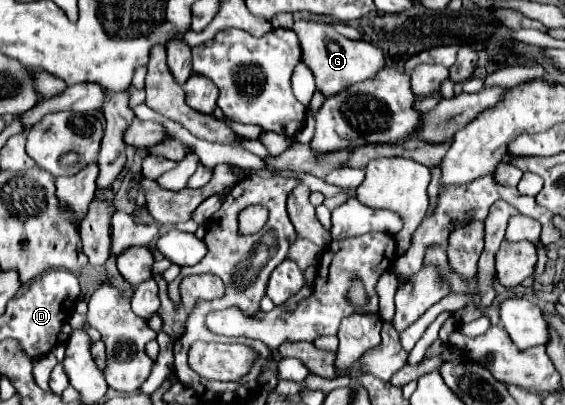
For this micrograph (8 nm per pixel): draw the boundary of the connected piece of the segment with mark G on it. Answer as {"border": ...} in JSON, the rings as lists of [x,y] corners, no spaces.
{"border":[[[299,19],[299,21],[295,21],[293,31],[297,33],[297,37],[301,41],[303,59],[307,59],[307,65],[311,67],[311,71],[315,75],[317,91],[323,97],[333,97],[333,95],[345,91],[347,87],[351,87],[353,83],[373,79],[387,65],[385,55],[379,47],[375,47],[373,43],[369,43],[365,39],[347,39],[347,37],[339,35],[337,31],[333,31],[327,23],[313,23],[307,19]]]}

